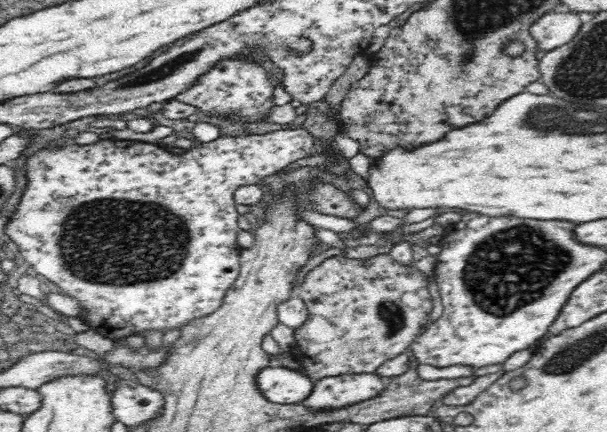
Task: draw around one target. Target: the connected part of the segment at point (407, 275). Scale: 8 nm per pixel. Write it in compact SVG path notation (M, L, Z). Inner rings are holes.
M391 254L369 259L348 259L331 256L309 271L303 283L293 289L307 304L308 318L294 331L295 347L291 355L301 363L299 371L311 379L337 377L345 374L375 372L383 363L407 351L414 339L429 323L435 300L428 288L427 276L414 263L404 265Z

